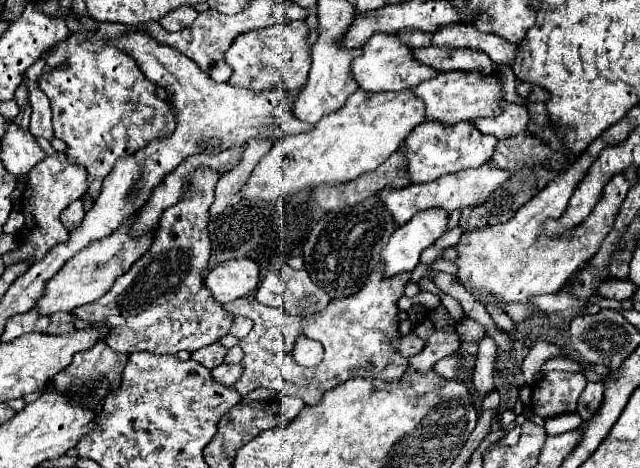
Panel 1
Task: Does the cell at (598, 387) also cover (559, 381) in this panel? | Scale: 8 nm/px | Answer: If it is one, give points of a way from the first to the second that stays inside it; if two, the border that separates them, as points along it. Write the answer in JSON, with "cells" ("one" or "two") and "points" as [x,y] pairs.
{"cells":"two","points":[[575,413],[578,398],[580,397],[580,394],[582,394],[582,392],[584,391],[584,388],[587,386],[587,381]]}

